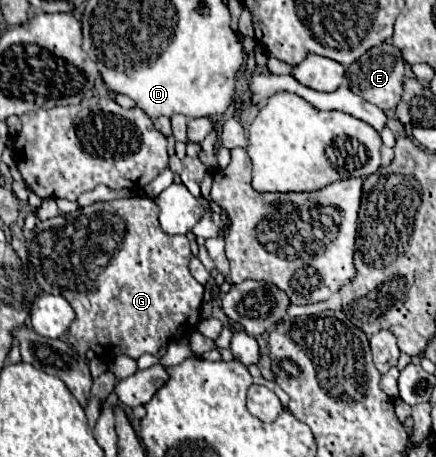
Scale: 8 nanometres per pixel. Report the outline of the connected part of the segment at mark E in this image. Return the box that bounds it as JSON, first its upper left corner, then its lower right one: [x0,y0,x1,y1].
[346,41,404,111]

